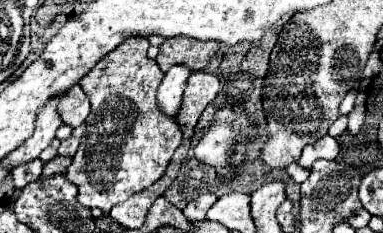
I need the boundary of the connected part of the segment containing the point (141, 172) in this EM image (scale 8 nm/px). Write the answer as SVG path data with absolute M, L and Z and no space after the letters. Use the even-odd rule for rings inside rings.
M129 37L79 81L91 99L91 113L81 137L81 145L67 169L67 179L79 189L79 203L99 207L105 213L113 205L151 187L167 169L173 151L181 143L181 131L175 119L163 115L155 91L163 79L159 65L147 57L149 41Z

